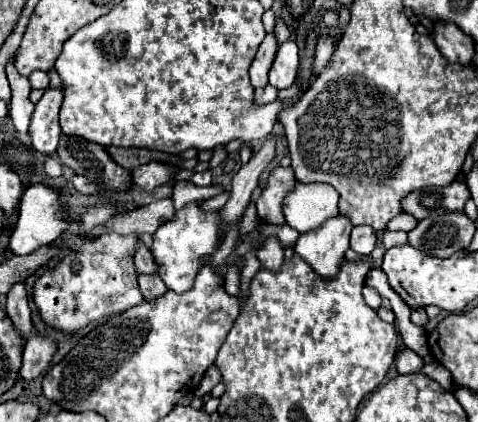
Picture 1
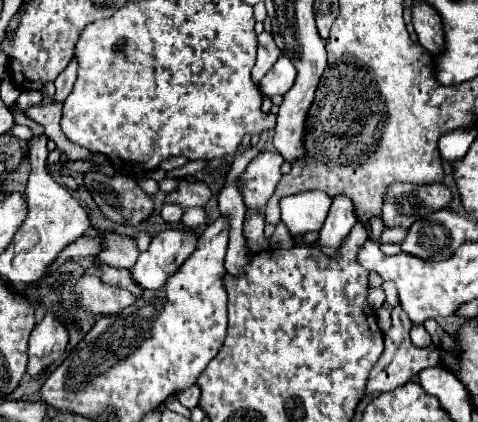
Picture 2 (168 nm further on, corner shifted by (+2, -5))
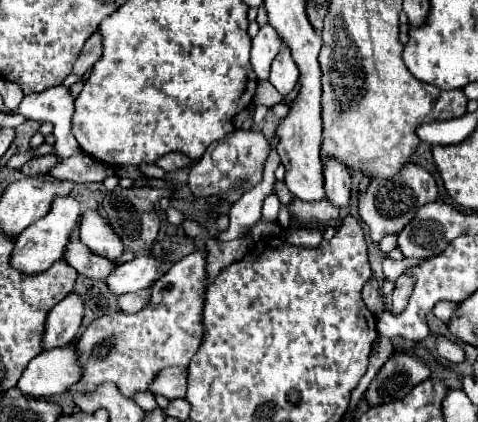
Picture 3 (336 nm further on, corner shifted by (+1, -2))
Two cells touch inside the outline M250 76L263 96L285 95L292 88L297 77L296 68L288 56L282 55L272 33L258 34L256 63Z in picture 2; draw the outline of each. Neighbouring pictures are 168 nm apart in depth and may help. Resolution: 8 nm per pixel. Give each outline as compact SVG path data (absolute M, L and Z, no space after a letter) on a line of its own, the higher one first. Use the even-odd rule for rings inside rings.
M264 31L258 34L256 63L253 65L250 75L252 82L258 85L281 55L282 51L275 43L272 33Z
M281 55L259 82L259 91L263 96L285 95L292 88L296 77L297 71L291 59L288 56Z

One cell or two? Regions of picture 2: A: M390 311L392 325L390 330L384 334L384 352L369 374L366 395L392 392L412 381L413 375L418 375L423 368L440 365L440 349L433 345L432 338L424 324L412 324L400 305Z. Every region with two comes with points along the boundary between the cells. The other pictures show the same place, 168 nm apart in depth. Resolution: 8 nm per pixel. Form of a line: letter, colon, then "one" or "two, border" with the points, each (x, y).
A: two, border (412, 324), (409, 331), (412, 343), (420, 347), (432, 345)

